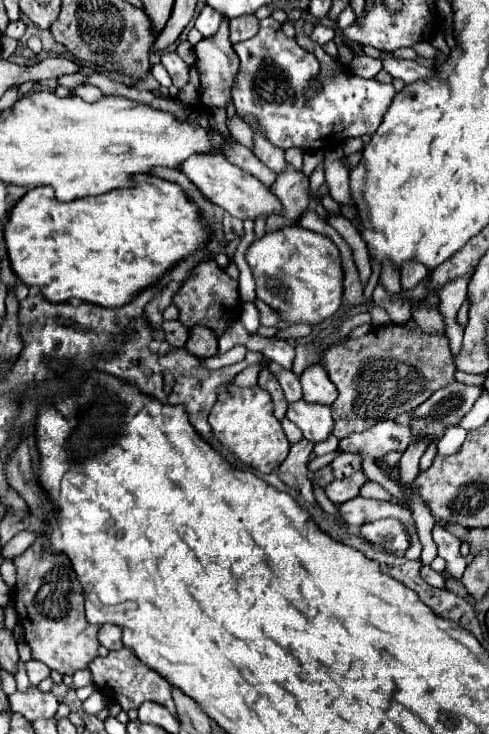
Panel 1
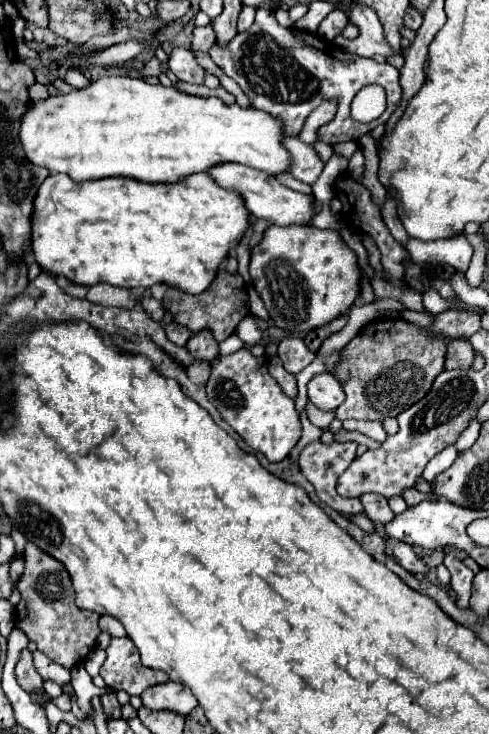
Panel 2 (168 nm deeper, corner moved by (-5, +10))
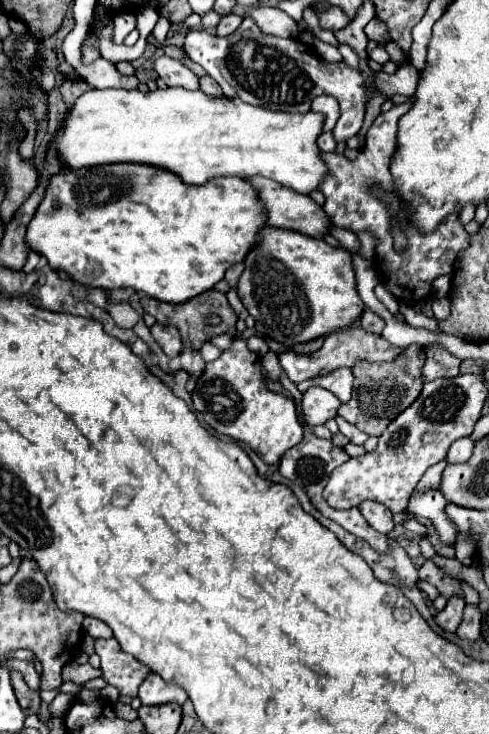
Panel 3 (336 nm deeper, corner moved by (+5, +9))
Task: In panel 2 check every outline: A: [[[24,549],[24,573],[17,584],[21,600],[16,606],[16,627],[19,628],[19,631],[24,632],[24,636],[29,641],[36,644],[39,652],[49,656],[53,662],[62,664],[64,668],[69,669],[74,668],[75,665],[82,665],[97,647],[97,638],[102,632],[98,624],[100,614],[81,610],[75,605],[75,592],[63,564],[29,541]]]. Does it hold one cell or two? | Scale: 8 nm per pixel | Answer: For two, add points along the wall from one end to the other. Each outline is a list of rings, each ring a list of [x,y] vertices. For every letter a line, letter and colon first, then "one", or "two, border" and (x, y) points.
A: one

